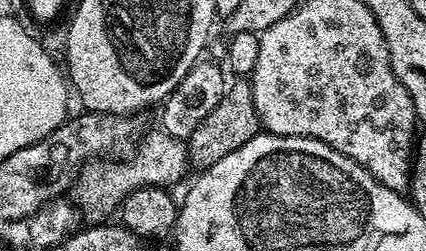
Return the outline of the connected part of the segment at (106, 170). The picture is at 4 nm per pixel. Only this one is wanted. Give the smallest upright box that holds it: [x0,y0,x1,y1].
[72,130,188,226]

